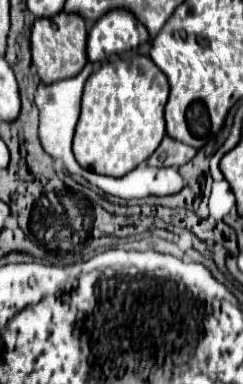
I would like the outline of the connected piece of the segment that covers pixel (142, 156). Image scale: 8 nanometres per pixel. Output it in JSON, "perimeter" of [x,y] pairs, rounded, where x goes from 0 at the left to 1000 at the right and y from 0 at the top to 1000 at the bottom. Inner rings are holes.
{"perimeter":[[[551,135],[535,156],[477,146],[420,167],[346,224],[337,297],[296,380],[329,432],[436,458],[510,458],[601,422],[683,349],[675,276],[691,240],[683,193],[634,172],[617,146]]]}

